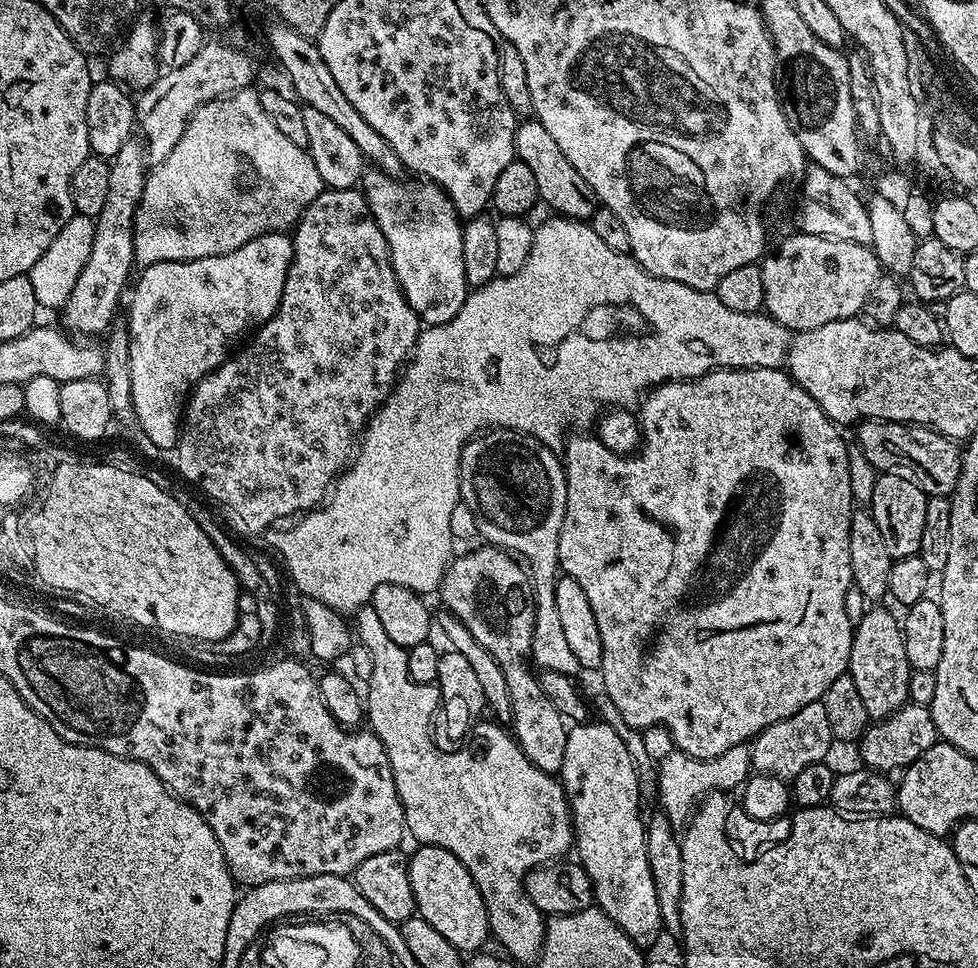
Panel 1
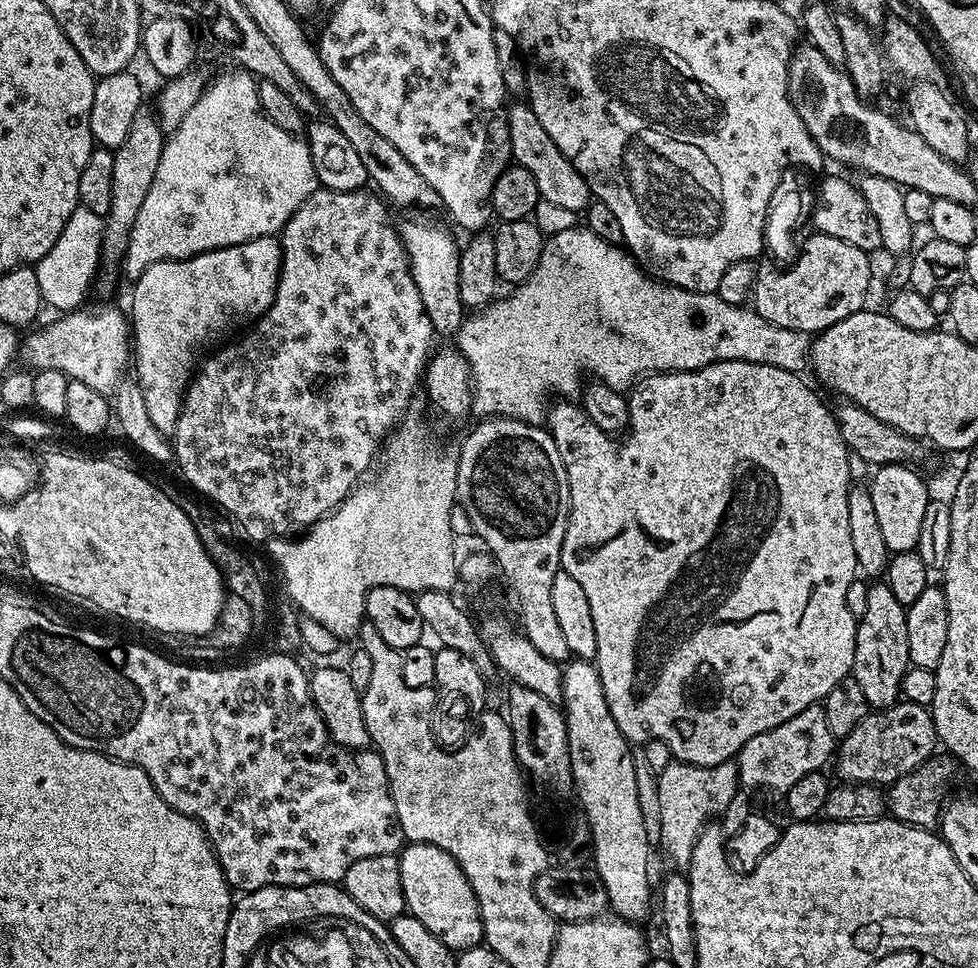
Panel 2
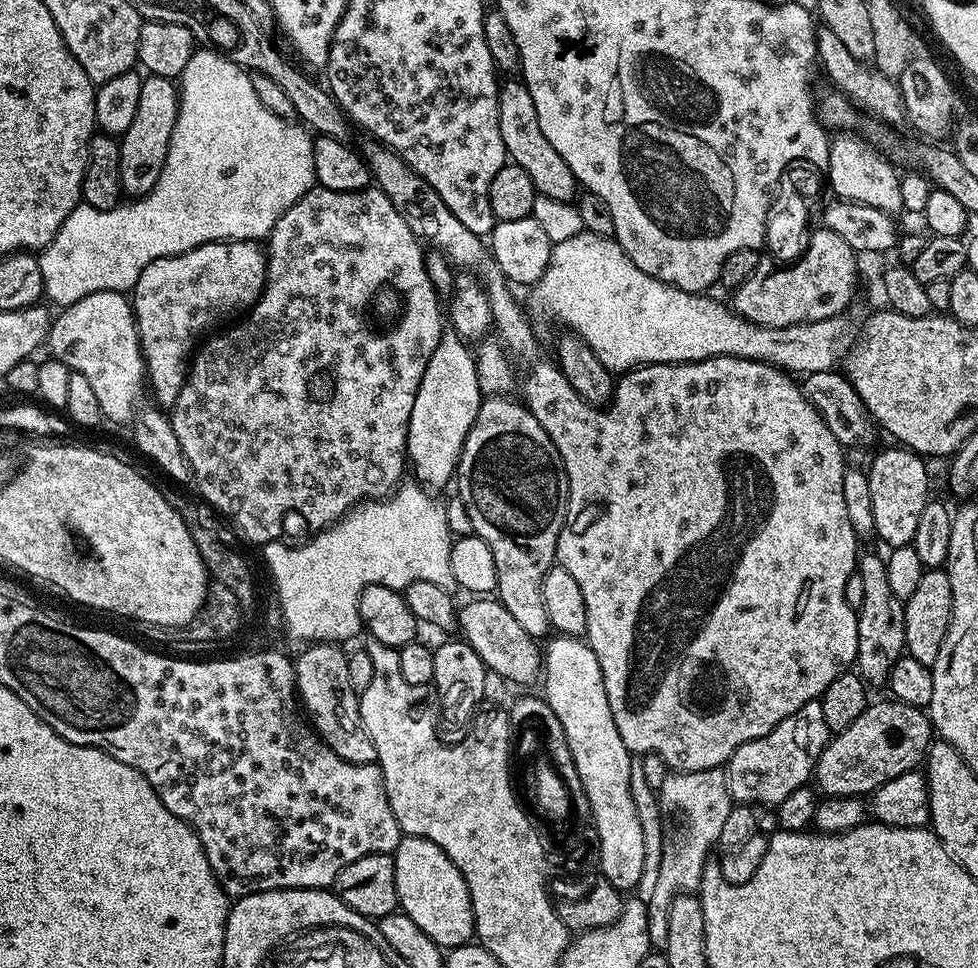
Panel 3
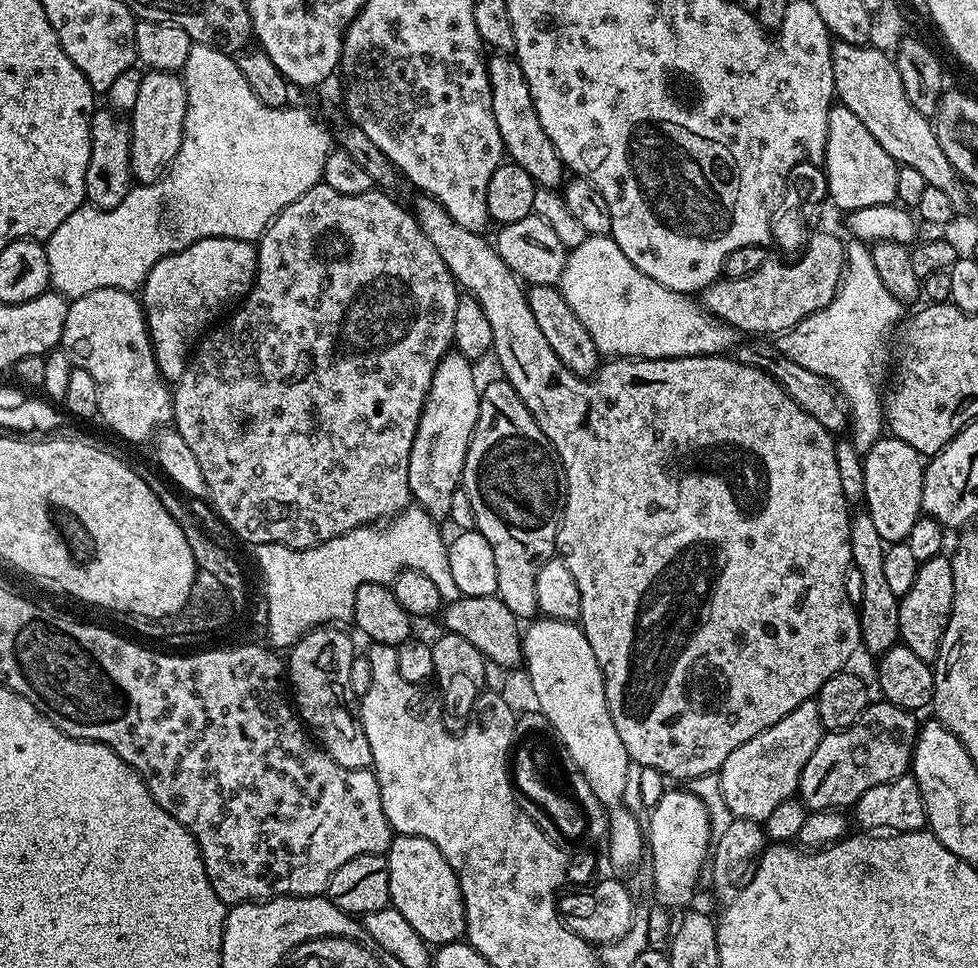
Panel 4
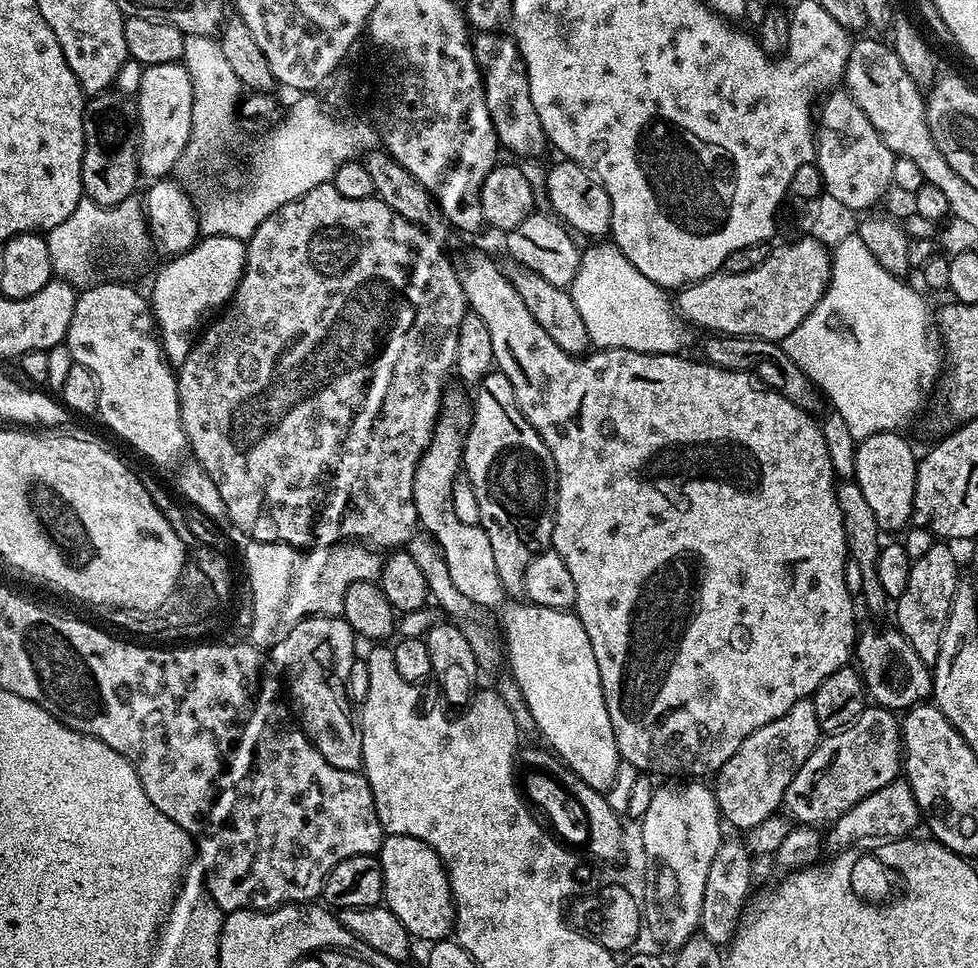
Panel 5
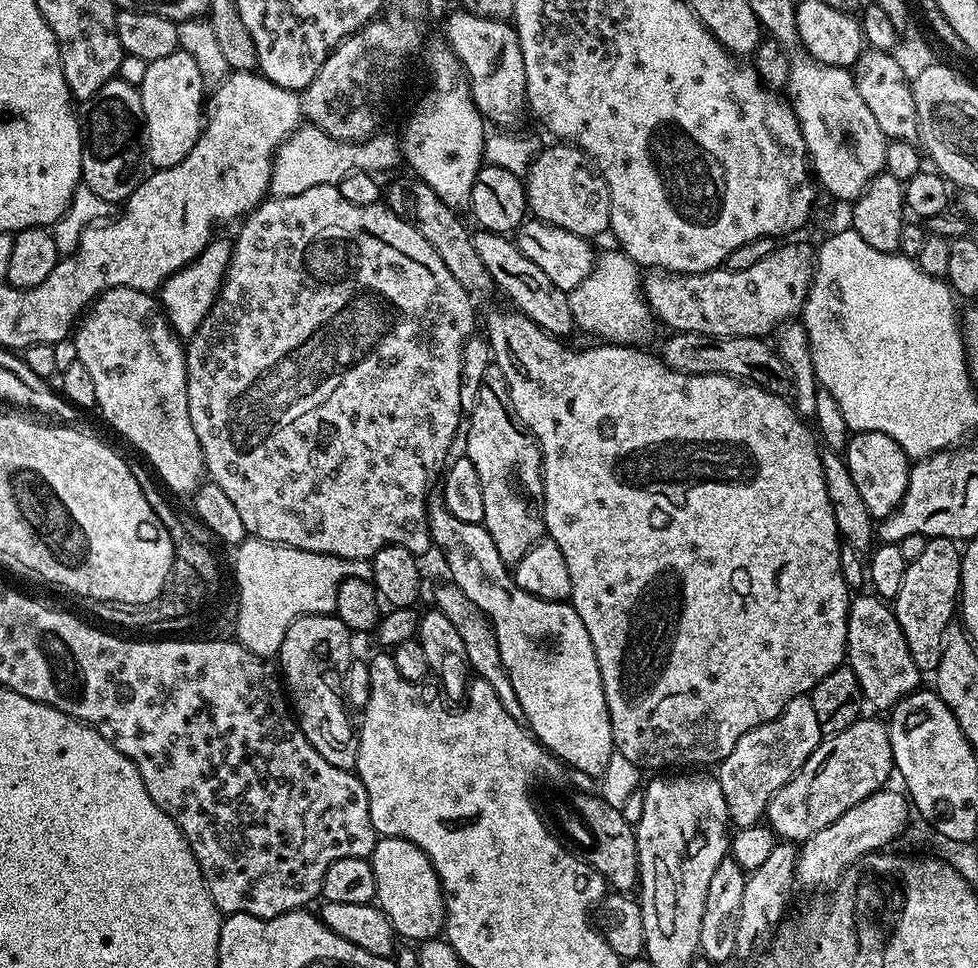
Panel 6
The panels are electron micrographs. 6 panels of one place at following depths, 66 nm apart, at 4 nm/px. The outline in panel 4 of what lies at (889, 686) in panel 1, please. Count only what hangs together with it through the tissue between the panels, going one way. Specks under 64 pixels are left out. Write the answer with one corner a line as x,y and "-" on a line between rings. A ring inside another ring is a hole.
866,510
851,513
850,522
850,554
852,555
851,567
862,574
862,602
858,605
860,617
860,642
863,651
883,654
890,651
900,639
900,627
898,626
898,610
900,609
900,597
890,591
886,583
882,558
886,541
882,534
874,526
874,518

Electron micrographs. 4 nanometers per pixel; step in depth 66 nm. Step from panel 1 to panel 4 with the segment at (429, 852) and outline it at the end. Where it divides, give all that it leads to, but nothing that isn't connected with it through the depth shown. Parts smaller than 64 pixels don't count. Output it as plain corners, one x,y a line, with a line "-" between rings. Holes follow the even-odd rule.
393,835
392,845
386,853
388,869
390,870
390,904
418,930
418,934
429,946
457,943
464,936
464,903
462,902
462,890
458,886
458,878
446,862
442,850
434,846
434,842
426,842
426,838
417,836

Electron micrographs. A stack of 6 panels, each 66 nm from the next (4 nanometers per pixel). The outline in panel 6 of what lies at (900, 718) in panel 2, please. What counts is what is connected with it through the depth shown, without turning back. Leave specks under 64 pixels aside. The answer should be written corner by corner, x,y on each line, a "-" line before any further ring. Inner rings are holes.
855,720
846,730
821,739
820,745
774,798
770,798
766,823
784,842
802,842
834,818
842,818
850,806
885,787
894,776
892,747
887,723
881,720

